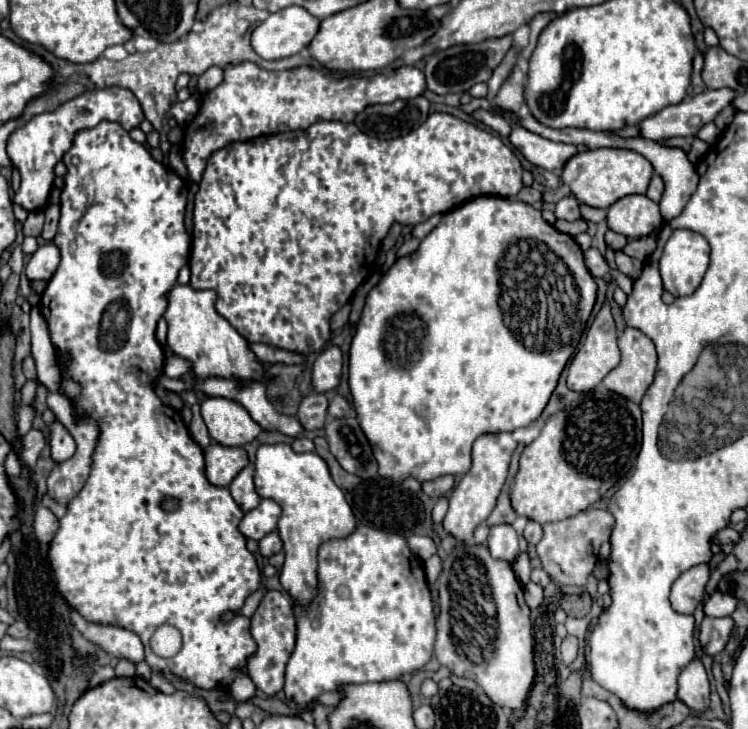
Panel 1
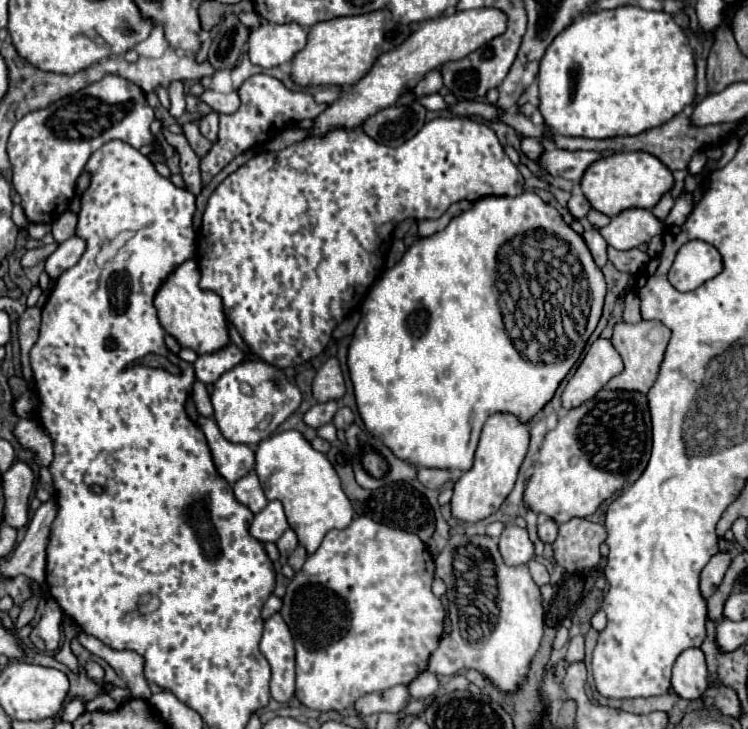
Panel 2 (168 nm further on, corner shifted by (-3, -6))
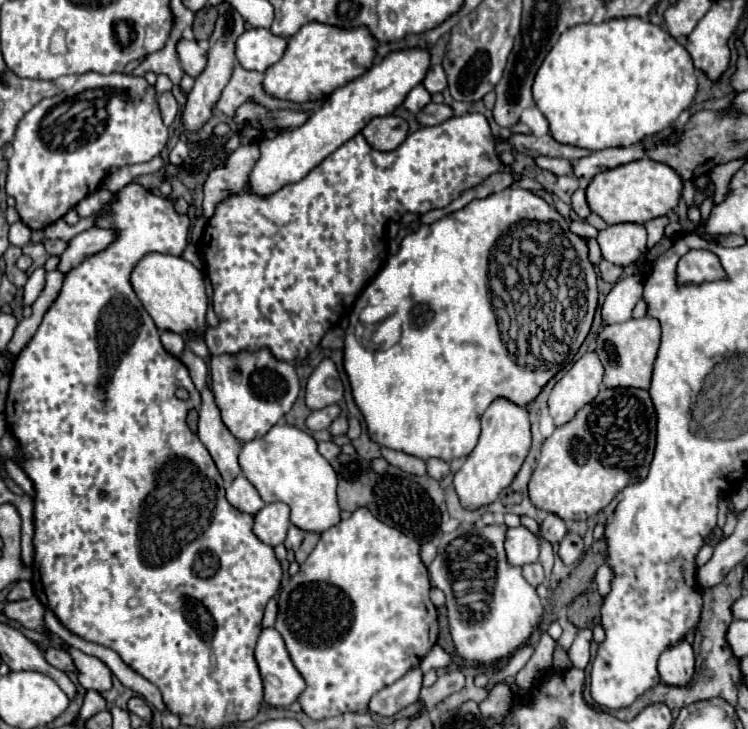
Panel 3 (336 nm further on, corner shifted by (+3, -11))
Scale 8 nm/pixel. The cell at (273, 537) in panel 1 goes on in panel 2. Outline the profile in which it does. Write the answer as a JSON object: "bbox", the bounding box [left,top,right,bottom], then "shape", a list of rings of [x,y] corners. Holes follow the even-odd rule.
{"bbox":[277,529,297,557],"shape":[[[287,529],[287,531],[281,535],[281,539],[277,541],[277,549],[279,549],[281,557],[287,557],[295,547],[297,547],[297,535],[295,535],[291,529]]]}

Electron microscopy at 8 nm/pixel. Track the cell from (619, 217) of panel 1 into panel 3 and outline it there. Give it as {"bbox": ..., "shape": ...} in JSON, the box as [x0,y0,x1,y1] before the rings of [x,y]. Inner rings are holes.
{"bbox":[597,224,647,268],"shape":[[[615,224],[601,230],[597,242],[603,260],[625,268],[647,250],[647,232],[641,224]]]}

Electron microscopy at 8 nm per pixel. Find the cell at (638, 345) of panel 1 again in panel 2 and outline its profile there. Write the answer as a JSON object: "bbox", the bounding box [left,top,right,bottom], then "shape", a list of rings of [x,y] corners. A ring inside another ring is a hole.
{"bbox":[607,321,671,395],"shape":[[[639,321],[633,325],[617,323],[613,337],[611,337],[611,343],[619,351],[619,355],[623,357],[625,369],[623,369],[623,373],[615,375],[607,383],[607,387],[621,389],[621,391],[639,391],[645,395],[653,387],[653,383],[659,375],[659,367],[661,367],[669,339],[671,339],[671,331],[661,321]]]}

